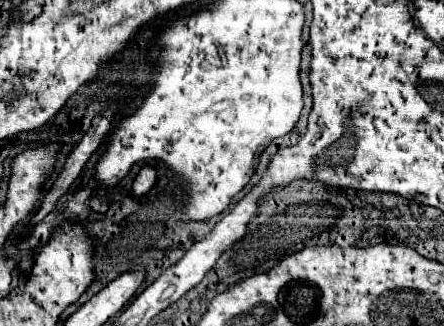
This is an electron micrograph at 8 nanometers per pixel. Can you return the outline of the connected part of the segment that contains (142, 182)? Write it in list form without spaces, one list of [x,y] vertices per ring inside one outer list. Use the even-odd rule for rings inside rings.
[[[144,166],[132,184],[132,198],[144,196],[154,186],[154,182],[156,182],[156,168]]]

